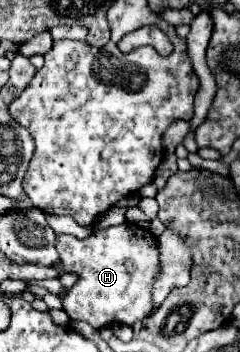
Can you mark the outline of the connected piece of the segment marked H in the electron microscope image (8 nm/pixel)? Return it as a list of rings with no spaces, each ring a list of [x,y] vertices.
[[[123,222],[79,240],[75,236],[57,236],[57,252],[65,272],[79,276],[77,284],[63,300],[63,310],[71,320],[89,322],[93,328],[135,324],[151,312],[151,284],[159,270],[159,248],[155,236],[133,224]]]

